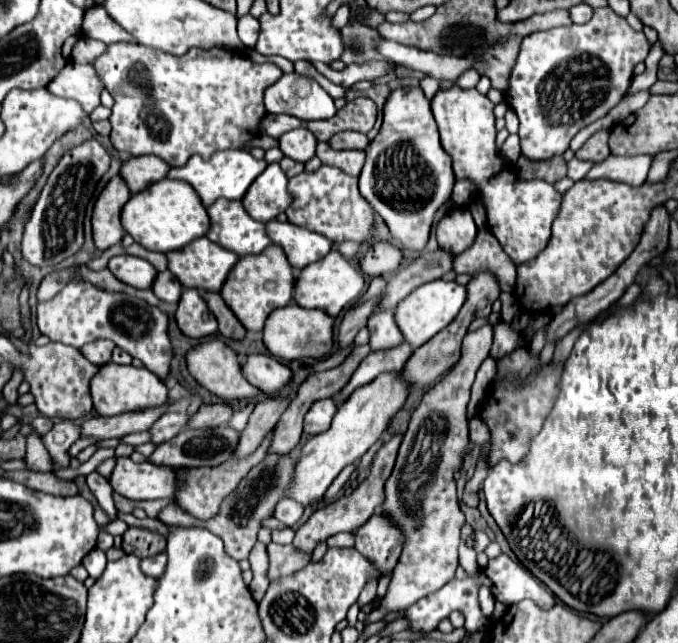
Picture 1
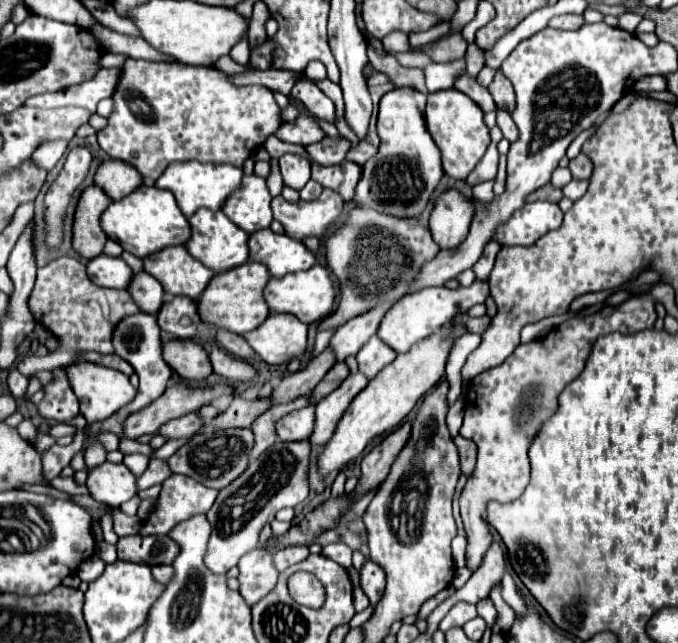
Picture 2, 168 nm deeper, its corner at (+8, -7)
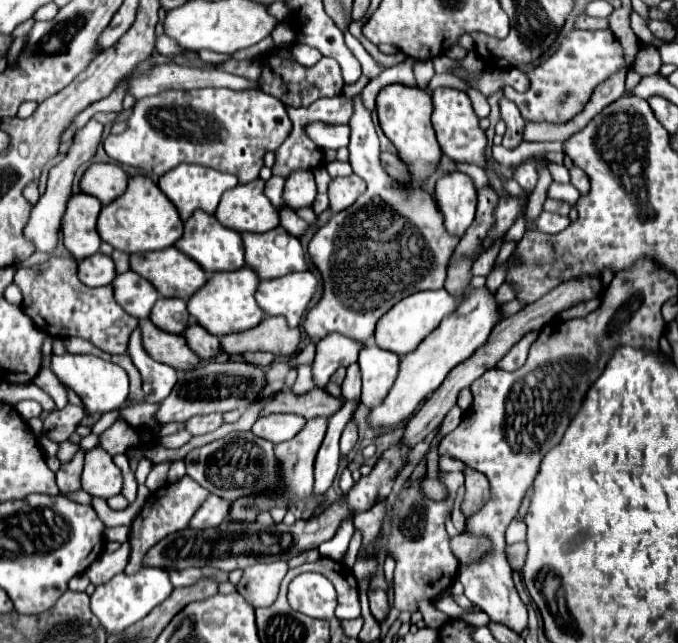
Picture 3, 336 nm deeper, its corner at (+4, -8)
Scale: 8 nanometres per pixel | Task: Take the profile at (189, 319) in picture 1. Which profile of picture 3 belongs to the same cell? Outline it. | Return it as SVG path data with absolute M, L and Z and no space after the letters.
M160 297L152 309L150 321L168 333L182 335L184 329L188 327L188 307L186 301L180 299L164 299Z

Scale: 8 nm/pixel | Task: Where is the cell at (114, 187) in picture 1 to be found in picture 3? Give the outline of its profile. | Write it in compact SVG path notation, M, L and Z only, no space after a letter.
M86 193L70 197L66 213L62 217L62 233L66 249L78 259L86 259L100 249L100 235L96 231L96 221L100 215L102 203Z

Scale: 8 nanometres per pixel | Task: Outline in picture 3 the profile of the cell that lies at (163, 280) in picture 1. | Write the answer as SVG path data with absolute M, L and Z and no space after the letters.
M134 271L122 273L114 279L114 295L122 309L138 319L148 319L154 303L158 301L158 291L150 281L140 277Z

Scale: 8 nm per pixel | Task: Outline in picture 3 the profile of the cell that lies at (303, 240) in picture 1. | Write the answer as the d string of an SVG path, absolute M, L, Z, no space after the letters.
M284 227L266 233L242 233L246 265L256 269L260 279L276 279L294 271L306 271L306 251Z

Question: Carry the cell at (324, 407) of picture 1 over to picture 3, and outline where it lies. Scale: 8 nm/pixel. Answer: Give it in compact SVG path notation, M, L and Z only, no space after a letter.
M266 415L252 425L252 433L272 443L282 443L296 437L304 425L306 419L300 415Z

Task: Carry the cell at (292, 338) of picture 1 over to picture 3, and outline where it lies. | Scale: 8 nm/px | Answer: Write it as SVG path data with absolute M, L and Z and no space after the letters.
M266 317L260 325L222 337L222 351L244 353L244 351L268 351L276 357L290 357L298 351L302 337L300 329L292 329L286 317Z

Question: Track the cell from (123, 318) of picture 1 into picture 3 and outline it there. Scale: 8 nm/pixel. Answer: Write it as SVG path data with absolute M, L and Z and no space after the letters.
M136 327L136 331L130 337L128 355L130 355L132 363L138 367L140 375L142 375L144 401L146 403L156 403L156 401L162 401L164 397L168 397L168 393L172 391L172 387L178 381L178 373L170 365L164 365L164 363L154 361L142 349L142 333L140 333L140 327Z

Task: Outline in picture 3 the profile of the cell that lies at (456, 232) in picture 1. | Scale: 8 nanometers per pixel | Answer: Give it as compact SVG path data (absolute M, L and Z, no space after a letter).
M460 171L440 177L436 181L436 203L438 203L440 213L444 215L446 231L454 233L456 237L462 237L464 231L472 225L474 215L476 215L476 189L474 189L472 179Z

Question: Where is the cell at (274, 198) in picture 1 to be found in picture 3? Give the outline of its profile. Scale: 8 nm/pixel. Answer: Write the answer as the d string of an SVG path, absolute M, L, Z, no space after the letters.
M264 181L236 185L220 199L216 219L238 233L254 231L264 233L280 225L280 213L264 195Z

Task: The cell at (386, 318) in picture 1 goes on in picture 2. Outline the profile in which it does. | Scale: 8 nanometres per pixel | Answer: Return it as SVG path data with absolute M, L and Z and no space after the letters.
M372 336L372 340L356 354L358 368L368 380L372 380L394 358L396 358L396 352L390 346L386 346L378 336Z

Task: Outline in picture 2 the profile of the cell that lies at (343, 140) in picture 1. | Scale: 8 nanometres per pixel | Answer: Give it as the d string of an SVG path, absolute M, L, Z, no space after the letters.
M360 142L356 148L352 148L348 154L346 154L346 160L350 162L356 162L358 166L364 166L368 158L372 158L374 154L378 152L376 146L372 146L370 142Z

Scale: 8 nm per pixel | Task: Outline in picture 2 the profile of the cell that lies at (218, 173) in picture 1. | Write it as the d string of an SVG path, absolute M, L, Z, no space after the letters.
M172 162L166 172L156 180L156 186L162 190L170 190L182 210L182 214L188 218L196 208L210 208L220 210L224 200L232 194L234 188L242 182L242 170L232 164L202 164L202 162Z

